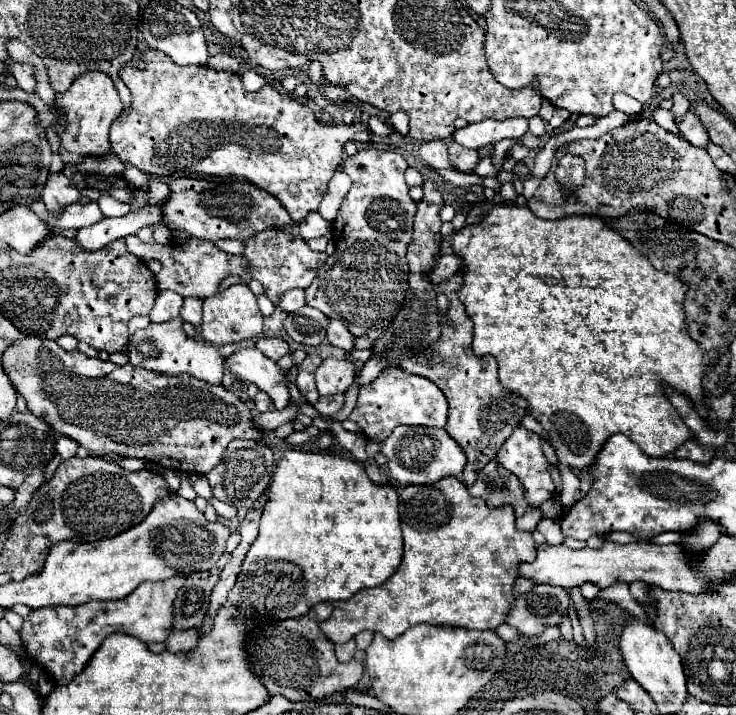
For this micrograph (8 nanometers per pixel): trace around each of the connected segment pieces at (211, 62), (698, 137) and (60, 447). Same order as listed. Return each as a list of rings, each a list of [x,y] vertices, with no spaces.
[[[224,53],[210,57],[206,65],[208,65],[208,67],[212,67],[212,69],[216,69],[216,71],[218,71],[218,69],[222,69],[222,71],[232,71],[232,73],[238,73],[238,69],[240,69],[240,63],[238,63],[234,57],[224,55]]]
[[[688,111],[680,121],[676,121],[676,127],[678,127],[680,135],[688,143],[692,143],[696,147],[706,147],[706,143],[708,143],[708,131],[704,129],[704,125],[700,123],[700,119],[692,111]]]
[[[58,437],[56,441],[56,451],[58,455],[66,461],[66,459],[72,459],[76,455],[76,449],[78,449],[78,443],[72,441],[72,439],[66,439],[66,437]]]

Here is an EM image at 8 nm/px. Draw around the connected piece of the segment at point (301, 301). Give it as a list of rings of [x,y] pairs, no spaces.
[[[292,289],[292,291],[286,291],[278,303],[278,309],[282,309],[284,313],[292,313],[296,309],[300,309],[302,305],[306,305],[306,299],[304,299],[304,291],[302,289]]]

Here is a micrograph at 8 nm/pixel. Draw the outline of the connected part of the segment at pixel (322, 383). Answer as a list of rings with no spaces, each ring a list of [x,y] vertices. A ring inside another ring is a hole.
[[[328,357],[316,371],[316,389],[320,395],[346,393],[356,375],[354,361]]]

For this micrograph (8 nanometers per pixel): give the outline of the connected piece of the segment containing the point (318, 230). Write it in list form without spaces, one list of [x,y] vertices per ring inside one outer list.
[[[310,213],[306,219],[302,219],[300,223],[298,223],[298,227],[300,227],[300,235],[302,235],[302,239],[304,241],[308,241],[308,239],[318,239],[318,237],[330,237],[330,227],[332,227],[332,223],[330,221],[326,221],[326,219],[322,219],[320,217],[320,213]]]

